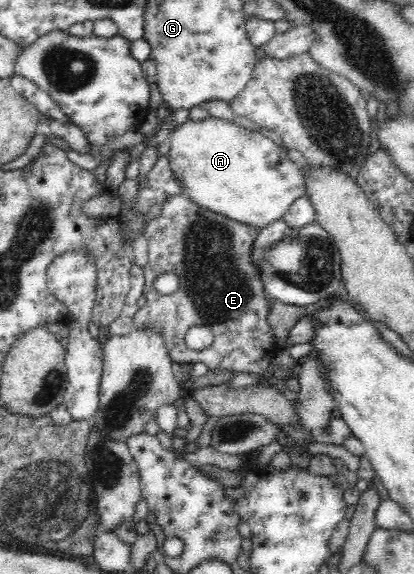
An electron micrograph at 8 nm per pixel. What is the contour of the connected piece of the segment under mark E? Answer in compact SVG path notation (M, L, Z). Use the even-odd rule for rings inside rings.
M184 192L170 197L161 204L162 210L159 216L150 220L144 229L149 246L148 261L143 268L146 304L133 316L134 327L158 329L173 363L183 365L183 363L201 362L211 371L226 369L235 375L253 373L258 375L260 382L265 380L271 359L280 350L268 322L270 298L265 295L258 269L250 258L259 229L203 209L194 204ZM165 272L173 272L179 276L179 289L173 295L159 295L154 288L154 279ZM195 325L208 327L214 333L214 340L207 349L193 353L188 348L184 335Z

